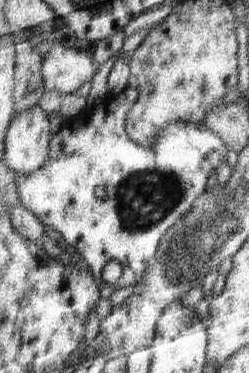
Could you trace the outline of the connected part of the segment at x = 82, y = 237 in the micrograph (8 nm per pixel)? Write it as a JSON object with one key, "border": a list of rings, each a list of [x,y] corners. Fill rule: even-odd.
{"border":[[[128,87],[123,92],[117,94],[117,96],[111,95],[110,97],[111,102],[98,105],[98,107],[93,109],[93,112],[90,112],[91,118],[79,114],[77,120],[73,120],[73,130],[71,130],[71,126],[69,126],[69,128],[61,128],[61,132],[56,131],[53,136],[53,146],[50,147],[50,160],[46,162],[46,165],[43,166],[41,170],[37,170],[37,172],[33,174],[17,175],[19,194],[23,199],[23,204],[31,210],[31,212],[34,212],[47,226],[51,226],[51,228],[59,232],[65,241],[65,249],[73,256],[79,257],[86,267],[92,270],[103,298],[109,298],[113,292],[121,291],[121,289],[127,288],[127,286],[137,286],[139,280],[143,279],[146,271],[159,255],[158,252],[162,244],[162,239],[168,237],[170,229],[174,228],[187,212],[190,212],[194,202],[206,192],[205,188],[207,188],[207,180],[209,180],[211,172],[219,168],[221,164],[226,164],[227,154],[229,154],[230,150],[223,142],[223,139],[219,138],[219,135],[215,134],[215,131],[211,130],[209,126],[199,126],[194,122],[175,122],[169,125],[167,129],[162,130],[158,141],[151,148],[141,146],[130,137],[126,129],[128,114],[130,114],[131,109],[134,108],[134,104],[138,101],[139,91],[135,88]],[[111,260],[117,260],[123,266],[123,272],[115,284],[107,285],[101,279],[101,272],[103,272],[105,264],[111,262]]]}

